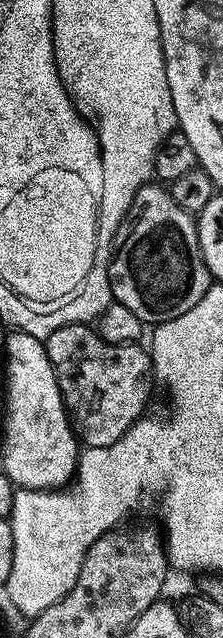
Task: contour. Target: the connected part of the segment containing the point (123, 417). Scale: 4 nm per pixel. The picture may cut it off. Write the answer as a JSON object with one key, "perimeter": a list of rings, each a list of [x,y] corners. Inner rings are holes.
{"perimeter":[[[78,322],[57,328],[45,340],[57,376],[63,406],[76,439],[84,447],[112,446],[134,422],[144,417],[151,398],[151,356],[142,345],[109,344],[90,325]]]}

